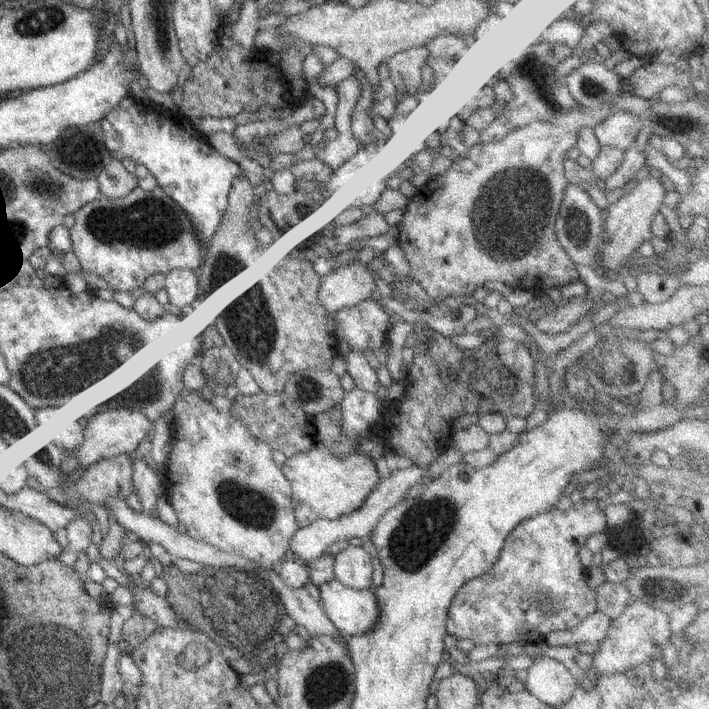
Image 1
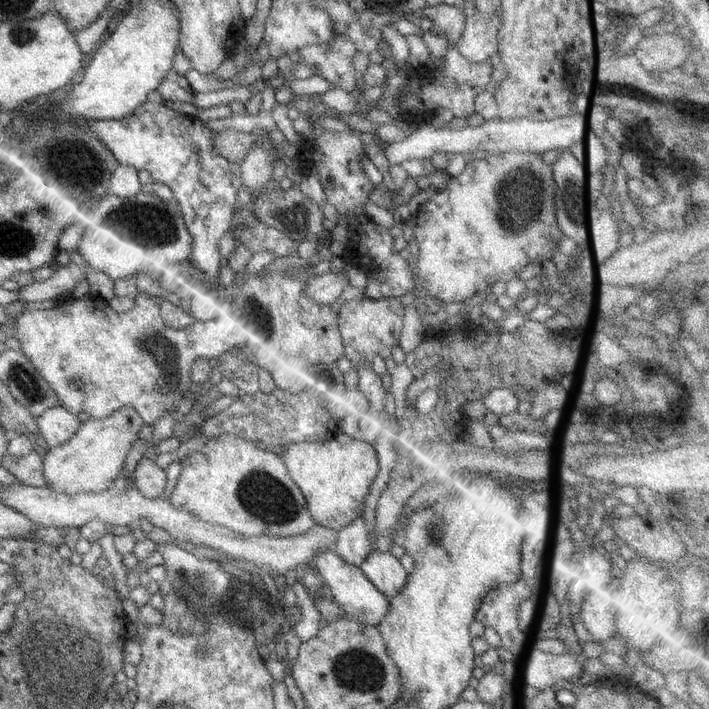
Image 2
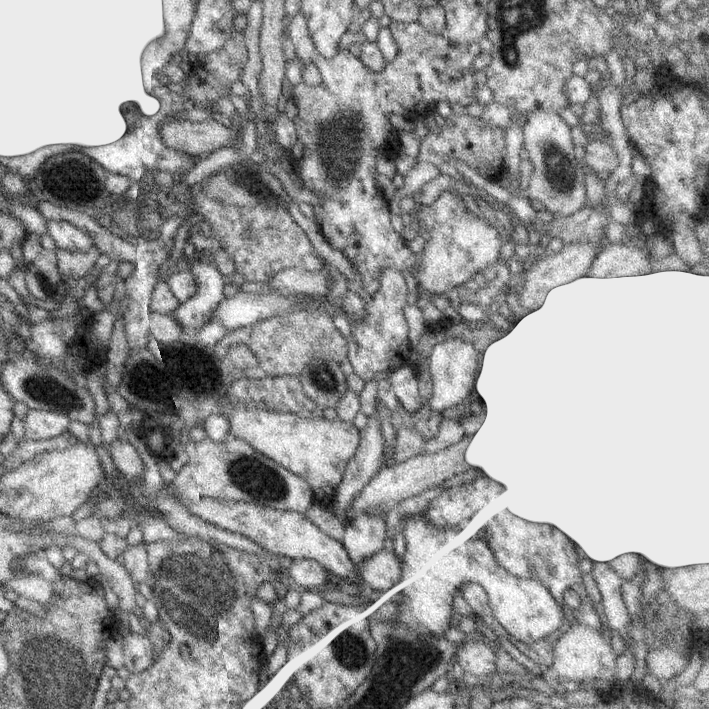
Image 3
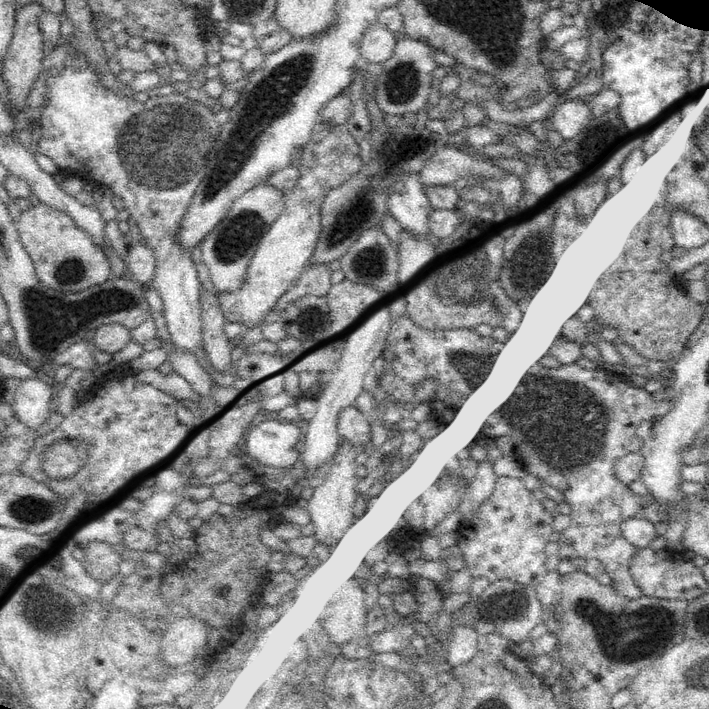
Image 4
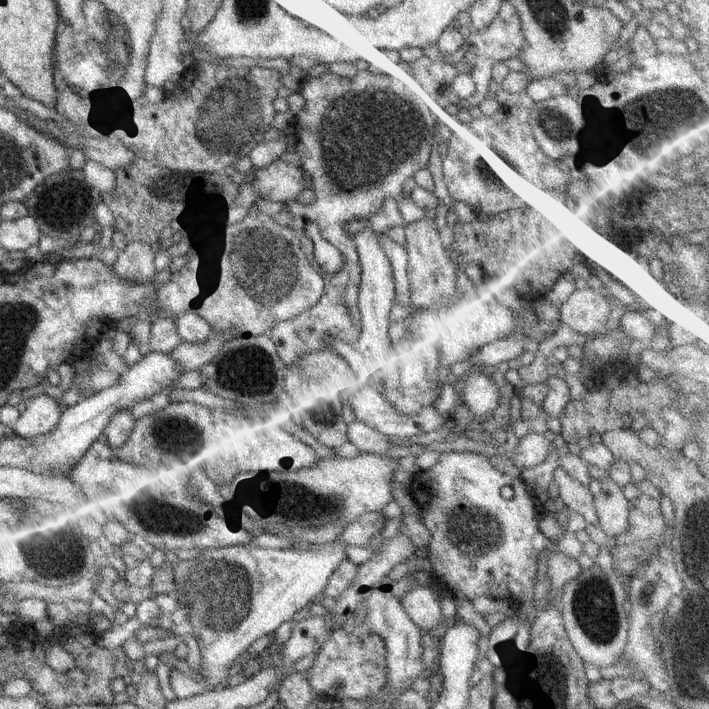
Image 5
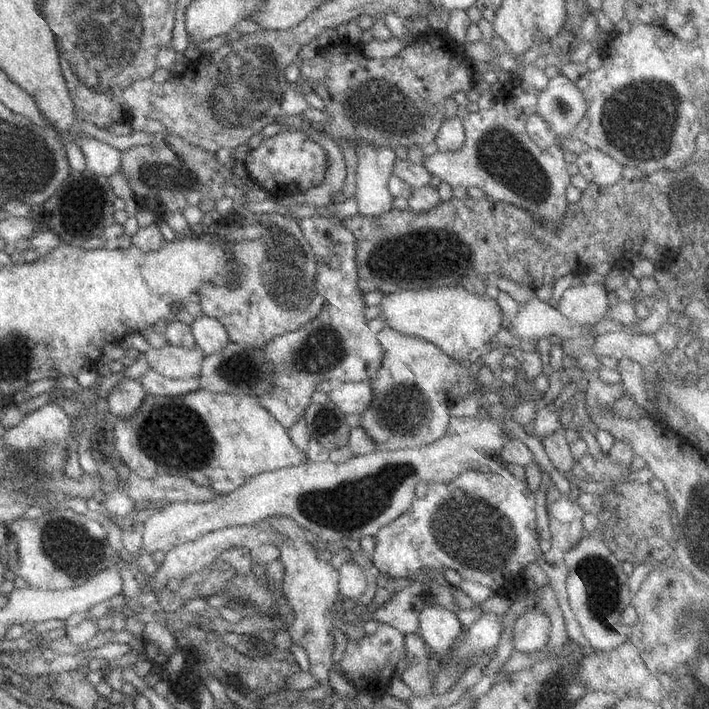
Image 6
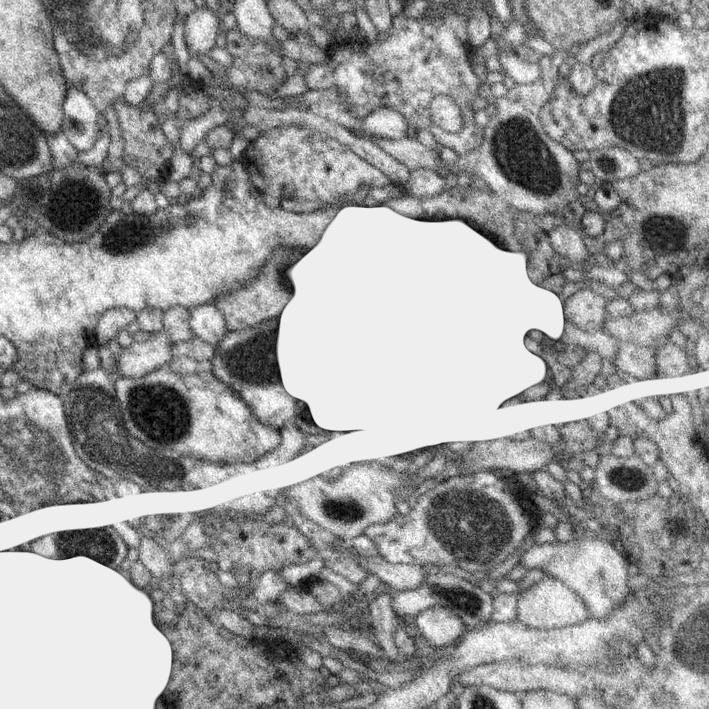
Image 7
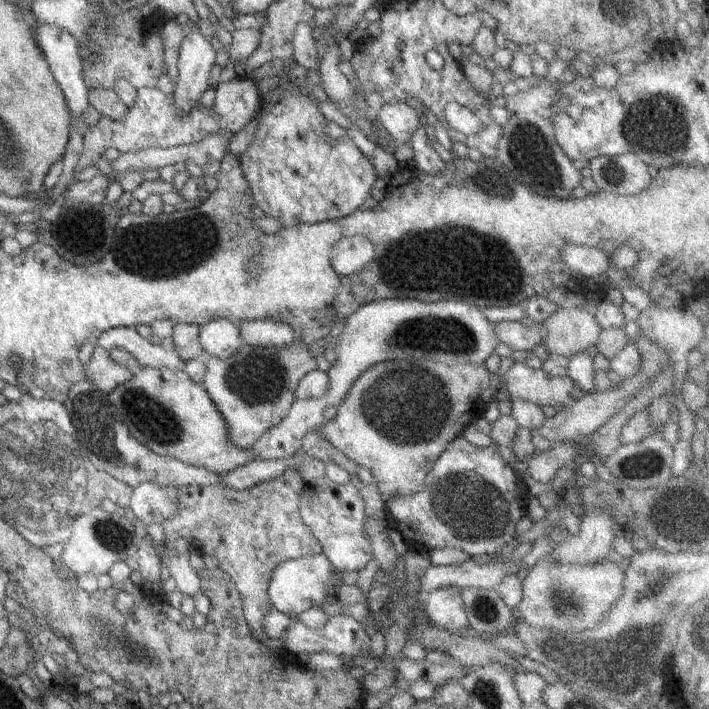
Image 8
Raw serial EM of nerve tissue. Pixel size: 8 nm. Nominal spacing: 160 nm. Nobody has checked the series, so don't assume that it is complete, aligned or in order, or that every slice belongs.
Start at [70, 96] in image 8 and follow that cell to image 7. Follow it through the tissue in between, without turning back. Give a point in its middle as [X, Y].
[80, 127]

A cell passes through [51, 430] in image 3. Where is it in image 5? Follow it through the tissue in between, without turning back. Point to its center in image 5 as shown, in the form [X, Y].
[42, 412]

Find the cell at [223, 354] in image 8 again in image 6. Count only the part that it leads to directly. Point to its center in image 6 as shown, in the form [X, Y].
[210, 336]

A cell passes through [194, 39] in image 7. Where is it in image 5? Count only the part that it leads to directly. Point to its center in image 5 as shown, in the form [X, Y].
[249, 23]

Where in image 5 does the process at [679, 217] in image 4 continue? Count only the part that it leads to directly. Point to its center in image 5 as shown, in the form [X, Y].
[163, 62]

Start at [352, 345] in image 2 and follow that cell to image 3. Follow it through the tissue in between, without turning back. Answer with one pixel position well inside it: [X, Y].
[379, 344]

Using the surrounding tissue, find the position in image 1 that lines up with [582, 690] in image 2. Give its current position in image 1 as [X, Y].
[591, 689]

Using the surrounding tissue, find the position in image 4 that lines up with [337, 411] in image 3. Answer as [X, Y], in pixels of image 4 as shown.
[285, 323]

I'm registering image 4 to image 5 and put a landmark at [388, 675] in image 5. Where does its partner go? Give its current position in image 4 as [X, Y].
[39, 295]

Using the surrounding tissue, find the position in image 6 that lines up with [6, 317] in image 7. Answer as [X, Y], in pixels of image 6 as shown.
[15, 335]

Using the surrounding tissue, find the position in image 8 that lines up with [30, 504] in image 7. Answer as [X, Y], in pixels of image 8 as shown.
[32, 515]

